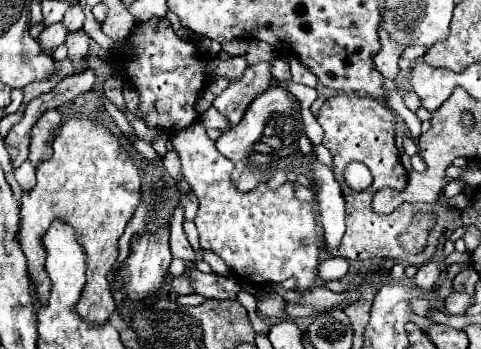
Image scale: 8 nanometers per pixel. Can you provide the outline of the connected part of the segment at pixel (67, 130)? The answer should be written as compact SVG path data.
M69 118L59 126L59 136L53 142L53 154L49 160L39 164L37 168L37 184L33 190L23 192L21 196L21 230L17 240L21 242L21 250L25 252L27 266L29 266L29 278L33 278L33 290L41 302L49 298L49 276L45 274L45 246L41 246L41 238L45 236L45 230L51 226L53 220L65 220L75 230L77 242L81 244L85 256L87 256L87 282L81 292L81 298L77 302L77 314L93 324L105 324L113 310L115 302L111 296L111 286L107 280L107 274L111 272L117 256L119 256L119 238L125 232L127 222L137 210L137 204L141 202L141 180L139 172L127 154L127 150L117 142L117 138L103 126L93 120L79 120L79 118Z

